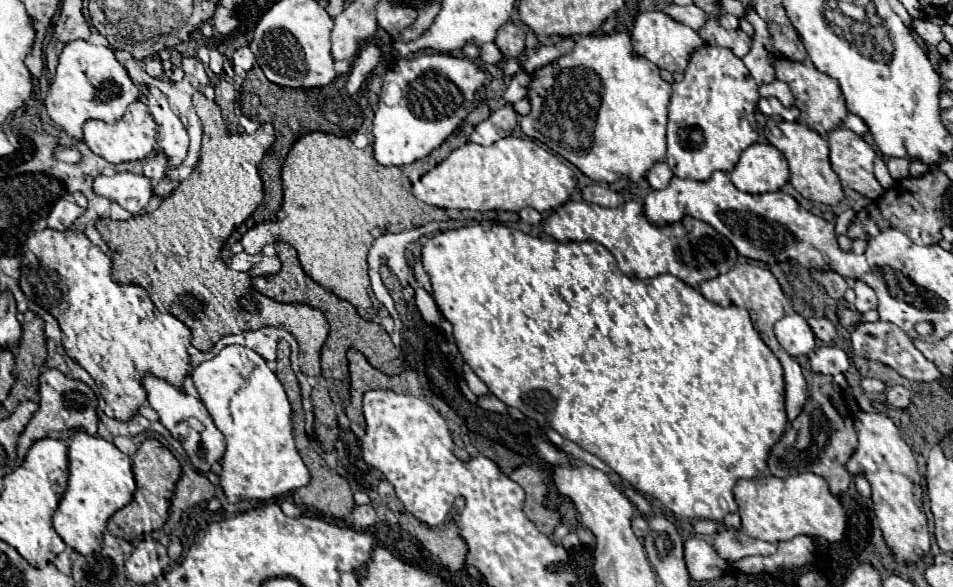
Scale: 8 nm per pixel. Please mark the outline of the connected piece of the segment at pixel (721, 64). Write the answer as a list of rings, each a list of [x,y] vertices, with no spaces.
[[[702,45],[686,67],[684,79],[672,83],[668,117],[668,155],[666,161],[676,177],[704,181],[712,171],[730,173],[740,153],[758,141],[754,117],[760,93],[740,57],[718,45]]]

